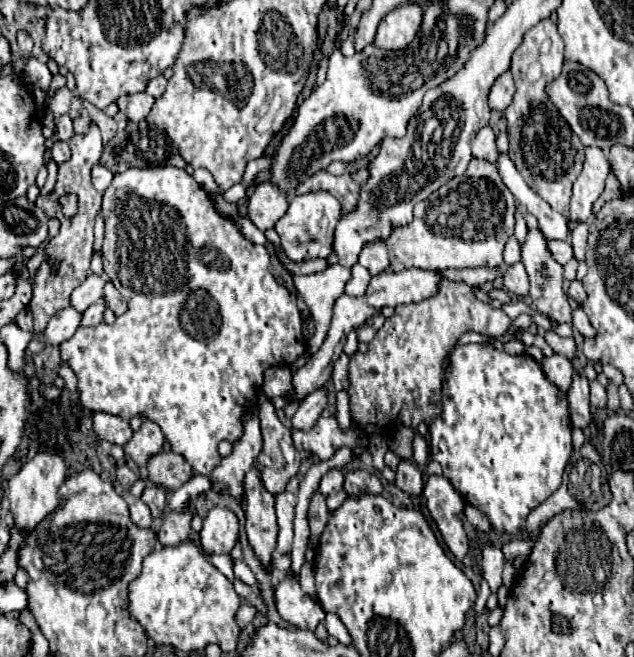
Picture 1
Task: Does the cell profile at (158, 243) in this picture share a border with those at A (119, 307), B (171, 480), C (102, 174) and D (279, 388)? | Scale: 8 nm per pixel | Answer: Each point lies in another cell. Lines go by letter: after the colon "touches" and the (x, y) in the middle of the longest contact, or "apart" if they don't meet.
A: touches (120, 294)
B: touches (185, 459)
C: touches (109, 184)
D: touches (268, 369)

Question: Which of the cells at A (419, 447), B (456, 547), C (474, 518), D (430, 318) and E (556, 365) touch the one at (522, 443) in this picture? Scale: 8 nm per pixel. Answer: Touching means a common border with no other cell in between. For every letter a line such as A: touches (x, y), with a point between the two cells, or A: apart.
A: touches (428, 447)
B: touches (454, 488)
C: touches (482, 512)
D: touches (441, 397)
E: touches (550, 380)

